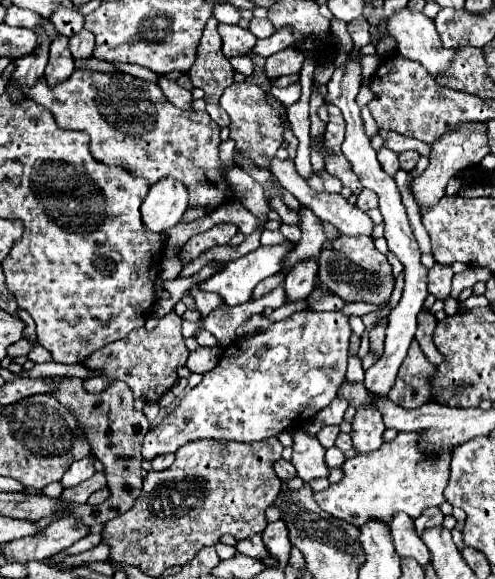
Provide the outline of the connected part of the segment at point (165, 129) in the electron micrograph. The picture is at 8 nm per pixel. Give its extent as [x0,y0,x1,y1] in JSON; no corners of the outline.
[29,70,235,214]

